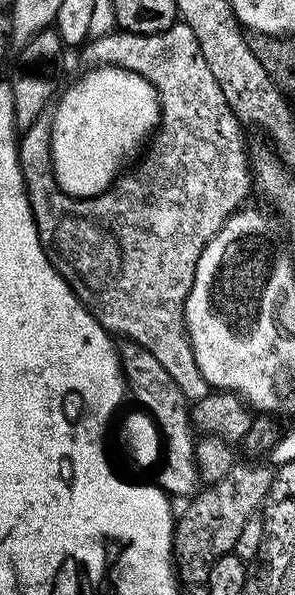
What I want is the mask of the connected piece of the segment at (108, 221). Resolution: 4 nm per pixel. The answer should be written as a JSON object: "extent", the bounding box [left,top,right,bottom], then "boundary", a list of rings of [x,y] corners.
{"extent":[18,22,252,401],"boundary":[[[175,22],[168,30],[147,36],[135,32],[115,30],[103,36],[93,37],[82,50],[82,60],[86,66],[123,68],[129,72],[135,72],[137,76],[143,76],[146,81],[153,84],[154,90],[158,94],[160,119],[156,131],[149,137],[148,147],[141,153],[137,163],[125,174],[119,175],[118,179],[99,196],[69,196],[68,193],[59,188],[58,181],[54,179],[54,163],[50,157],[51,121],[49,119],[37,120],[34,125],[25,129],[18,142],[18,161],[30,209],[36,222],[38,237],[43,250],[46,251],[46,257],[52,262],[52,266],[66,279],[68,286],[78,296],[79,302],[102,323],[103,328],[114,334],[119,332],[120,335],[126,336],[122,338],[125,338],[129,343],[137,344],[138,347],[148,350],[148,354],[152,354],[152,358],[156,358],[156,362],[160,362],[160,366],[164,366],[164,370],[168,370],[168,378],[172,378],[172,382],[176,382],[176,386],[180,386],[187,401],[202,400],[212,389],[210,383],[204,378],[204,374],[200,374],[200,368],[196,366],[196,358],[192,354],[192,346],[186,333],[186,299],[192,290],[192,282],[196,278],[196,266],[200,262],[200,254],[204,254],[208,242],[224,226],[226,219],[247,203],[246,195],[249,194],[250,188],[252,192],[252,160],[251,157],[246,157],[246,146],[242,142],[243,125],[228,106],[222,93],[222,87],[216,82],[216,78],[212,78],[212,70],[208,70],[208,62],[204,62],[204,54],[196,42],[196,34],[192,34],[192,30],[187,24]]]}

